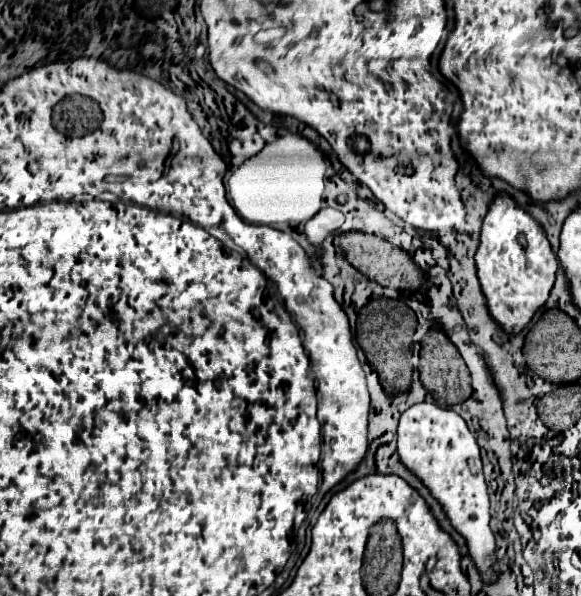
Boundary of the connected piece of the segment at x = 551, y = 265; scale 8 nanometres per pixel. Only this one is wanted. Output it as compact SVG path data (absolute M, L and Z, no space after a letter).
M499 192L489 206L475 262L489 312L507 332L519 332L547 302L559 268L543 226L507 192Z

